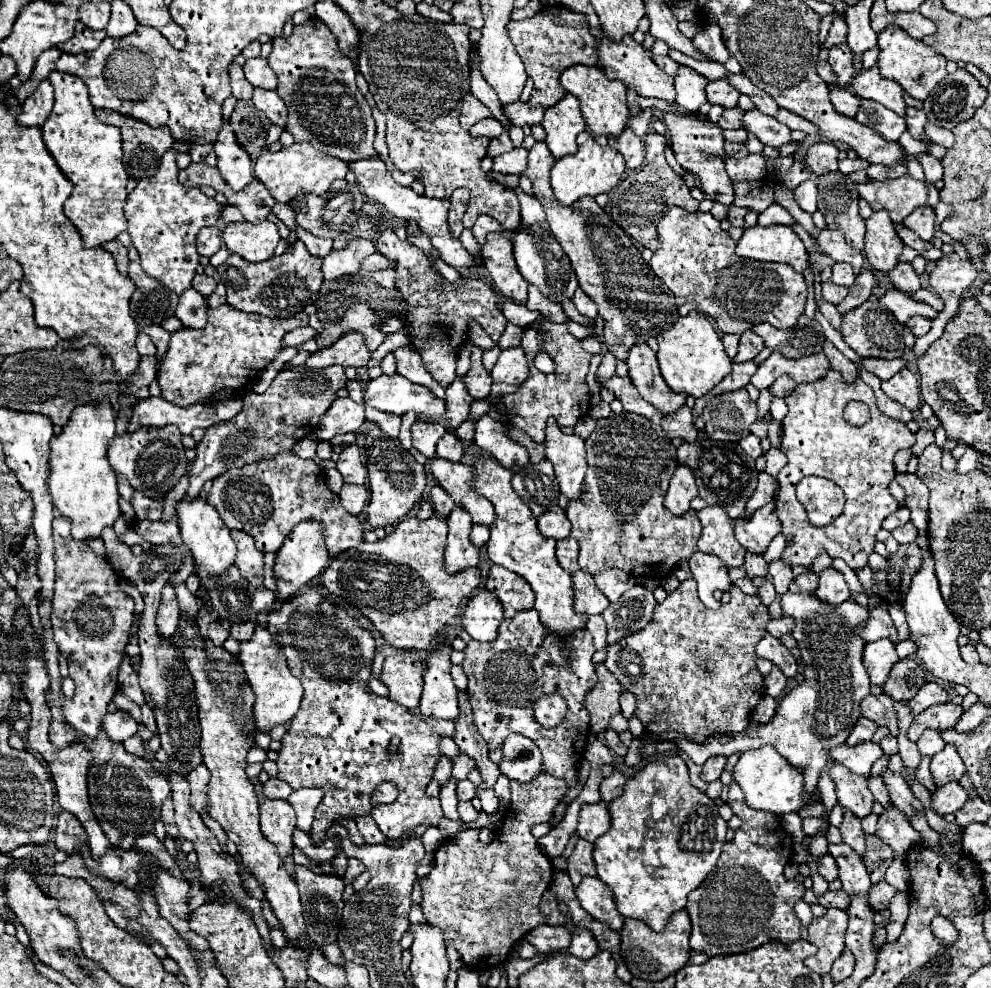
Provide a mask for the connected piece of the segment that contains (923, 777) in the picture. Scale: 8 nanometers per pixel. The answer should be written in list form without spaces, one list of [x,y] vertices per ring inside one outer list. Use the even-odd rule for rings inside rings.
[[[923,758],[921,760],[921,764],[919,764],[919,768],[917,768],[917,780],[929,790],[929,792],[935,792],[935,780],[933,780],[933,776],[931,776],[931,772],[929,772],[929,760],[931,758]]]

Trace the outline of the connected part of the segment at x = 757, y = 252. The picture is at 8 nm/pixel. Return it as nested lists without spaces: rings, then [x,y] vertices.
[[[753,226],[745,228],[737,242],[737,254],[763,262],[785,262],[795,272],[803,272],[807,266],[807,250],[801,238],[787,226]]]

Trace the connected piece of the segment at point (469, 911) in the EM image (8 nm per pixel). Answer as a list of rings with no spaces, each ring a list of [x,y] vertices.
[[[541,774],[527,784],[511,780],[511,806],[505,812],[501,826],[495,830],[493,842],[481,844],[477,840],[477,830],[461,832],[459,840],[443,842],[443,846],[435,854],[435,868],[431,870],[431,874],[419,880],[423,892],[421,908],[425,920],[445,932],[445,944],[453,946],[467,966],[495,966],[507,961],[509,950],[515,942],[523,940],[533,928],[545,924],[545,916],[539,912],[539,900],[553,880],[553,864],[539,850],[537,840],[531,836],[531,828],[539,822],[549,822],[553,808],[559,804],[565,792],[565,780],[549,774]]]

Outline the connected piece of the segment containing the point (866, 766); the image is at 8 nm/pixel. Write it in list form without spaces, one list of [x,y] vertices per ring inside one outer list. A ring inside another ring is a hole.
[[[861,742],[857,746],[843,744],[843,746],[833,746],[831,748],[831,758],[833,760],[841,762],[851,772],[855,772],[859,776],[865,776],[865,778],[869,776],[869,770],[879,756],[883,756],[883,750],[875,742]]]

